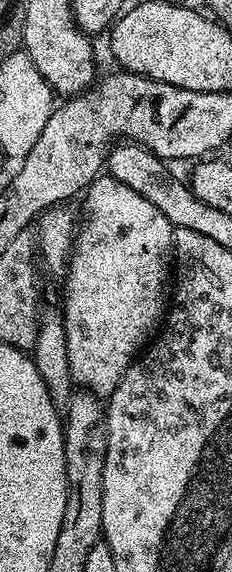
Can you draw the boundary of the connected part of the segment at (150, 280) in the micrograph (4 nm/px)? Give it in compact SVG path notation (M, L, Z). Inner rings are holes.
M110 174L96 176L85 199L84 216L81 216L65 268L67 297L61 301L61 309L72 381L94 396L107 398L164 323L169 308L169 273L173 268L171 239L175 228L157 206L147 198L141 198L135 190L129 190L125 182L114 180Z

